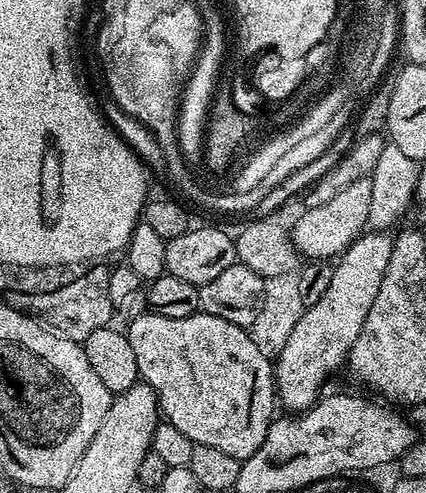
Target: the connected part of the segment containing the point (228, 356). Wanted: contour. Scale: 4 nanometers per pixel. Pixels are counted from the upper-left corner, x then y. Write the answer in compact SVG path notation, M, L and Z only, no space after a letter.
M198 311L190 318L162 318L161 316L145 314L127 325L126 335L130 347L134 350L134 358L138 358L140 380L154 390L156 401L160 403L163 419L167 423L178 426L178 430L182 430L182 434L186 434L186 438L190 438L193 444L214 446L218 450L223 450L225 454L230 454L230 458L241 462L248 460L250 454L254 454L254 450L258 450L258 446L262 446L262 442L266 438L266 430L274 419L272 407L277 407L278 393L274 383L273 361L270 359L269 353L263 352L252 341L252 333L249 329L239 328L234 322L226 322L226 318L214 318L214 314Z

